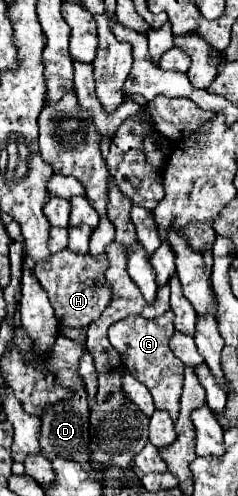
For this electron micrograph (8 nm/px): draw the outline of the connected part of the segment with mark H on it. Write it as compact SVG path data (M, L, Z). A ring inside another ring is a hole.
M63 249L51 255L49 261L41 261L35 265L33 269L35 277L39 279L41 287L47 291L55 315L63 325L89 327L95 319L99 319L111 297L111 291L105 283L107 265L109 265L107 255L99 255L99 259L95 259L91 255L71 253L69 249Z

